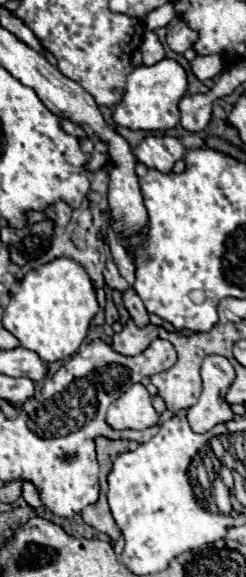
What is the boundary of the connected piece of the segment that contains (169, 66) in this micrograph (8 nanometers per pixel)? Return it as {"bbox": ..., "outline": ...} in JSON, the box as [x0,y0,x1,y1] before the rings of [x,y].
{"bbox":[114,58,188,130],"outline":[[[164,58],[152,66],[138,66],[128,76],[126,92],[122,102],[114,108],[114,122],[130,130],[168,130],[180,122],[178,102],[186,94],[188,76],[186,70],[172,58]]]}

